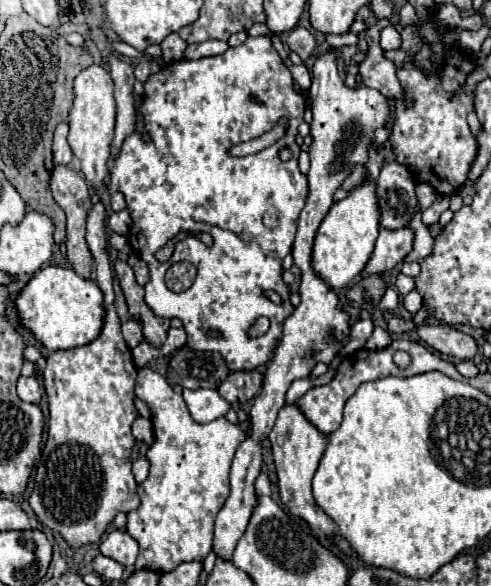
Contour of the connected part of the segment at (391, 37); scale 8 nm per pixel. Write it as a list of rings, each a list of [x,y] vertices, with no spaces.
[[[388,25],[388,27],[382,29],[382,33],[380,33],[380,45],[382,45],[384,51],[400,47],[400,33],[396,31],[396,27]]]

